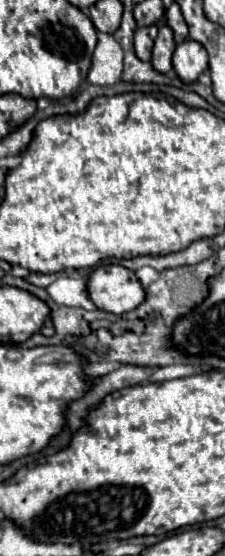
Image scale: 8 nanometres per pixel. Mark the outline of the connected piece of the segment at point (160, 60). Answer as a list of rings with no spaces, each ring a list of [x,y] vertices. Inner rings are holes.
[[[161,27],[159,35],[155,39],[155,47],[153,47],[153,57],[151,57],[151,65],[155,71],[159,73],[169,73],[171,71],[171,57],[175,51],[175,41],[173,41],[173,33],[169,31],[169,27]]]

